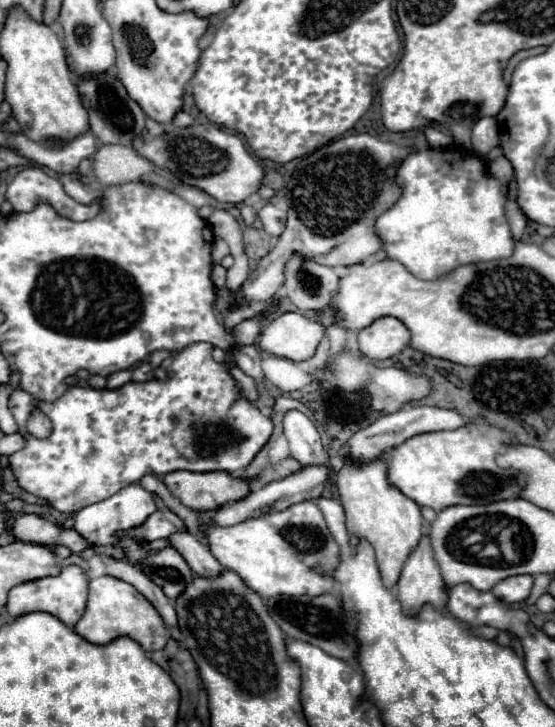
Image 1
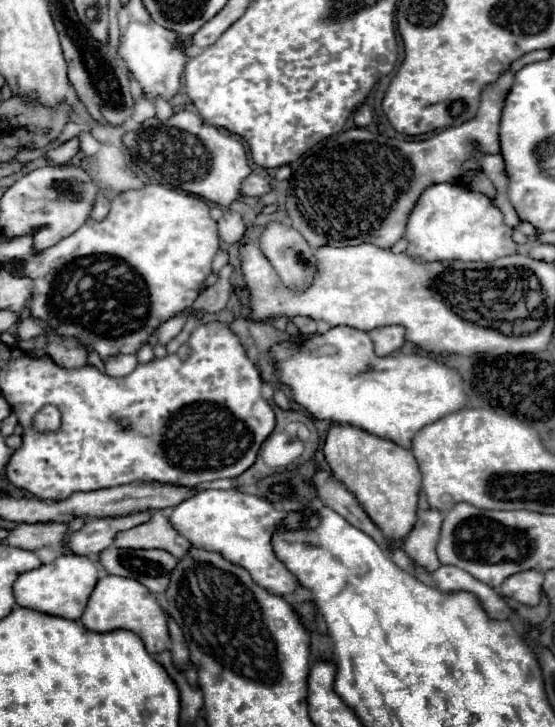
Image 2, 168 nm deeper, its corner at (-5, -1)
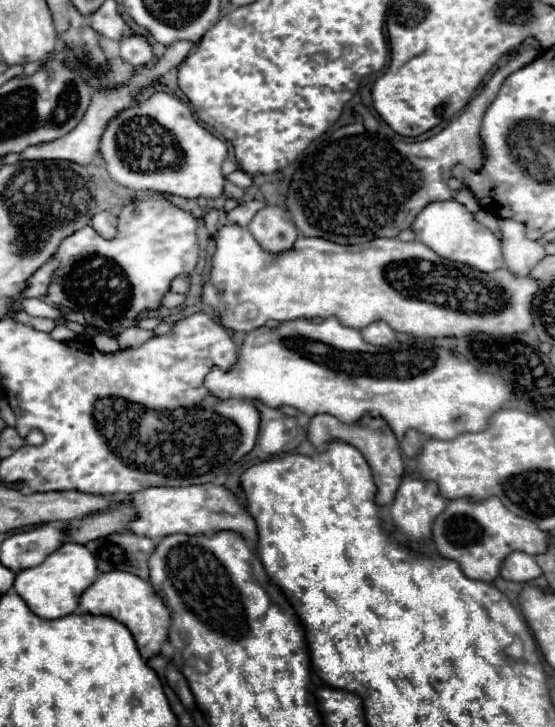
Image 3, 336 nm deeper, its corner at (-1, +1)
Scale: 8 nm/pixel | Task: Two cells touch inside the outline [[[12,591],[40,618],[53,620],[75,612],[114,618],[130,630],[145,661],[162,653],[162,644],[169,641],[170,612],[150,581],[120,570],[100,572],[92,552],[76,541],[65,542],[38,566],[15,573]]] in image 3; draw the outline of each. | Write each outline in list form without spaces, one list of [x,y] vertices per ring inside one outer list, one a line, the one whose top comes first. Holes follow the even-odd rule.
[[[76,541],[65,542],[58,550],[32,568],[15,573],[12,591],[20,595],[32,613],[53,620],[78,612],[82,593],[98,578],[100,571],[92,552]]]
[[[120,570],[100,572],[97,580],[80,596],[78,612],[108,616],[124,624],[130,630],[139,654],[145,661],[162,653],[162,644],[168,644],[171,616],[167,606],[156,594],[150,581],[132,573]]]

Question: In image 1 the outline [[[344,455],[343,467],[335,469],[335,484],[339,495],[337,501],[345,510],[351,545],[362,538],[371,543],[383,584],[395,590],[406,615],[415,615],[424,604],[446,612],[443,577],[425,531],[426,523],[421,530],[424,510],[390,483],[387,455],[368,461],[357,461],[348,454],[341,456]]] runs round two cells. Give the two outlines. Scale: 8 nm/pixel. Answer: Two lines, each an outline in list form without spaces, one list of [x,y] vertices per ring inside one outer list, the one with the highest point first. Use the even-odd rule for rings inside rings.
[[[348,454],[341,456],[344,455],[346,457],[343,457],[343,467],[335,469],[335,484],[339,495],[337,501],[345,510],[350,543],[355,545],[362,538],[371,543],[383,584],[394,590],[408,554],[418,544],[420,536],[426,532],[426,523],[421,530],[423,527],[421,513],[424,513],[424,510],[390,483],[387,455],[368,461],[357,461]]]
[[[427,532],[408,554],[394,590],[406,615],[415,615],[424,604],[446,612],[443,577]]]

